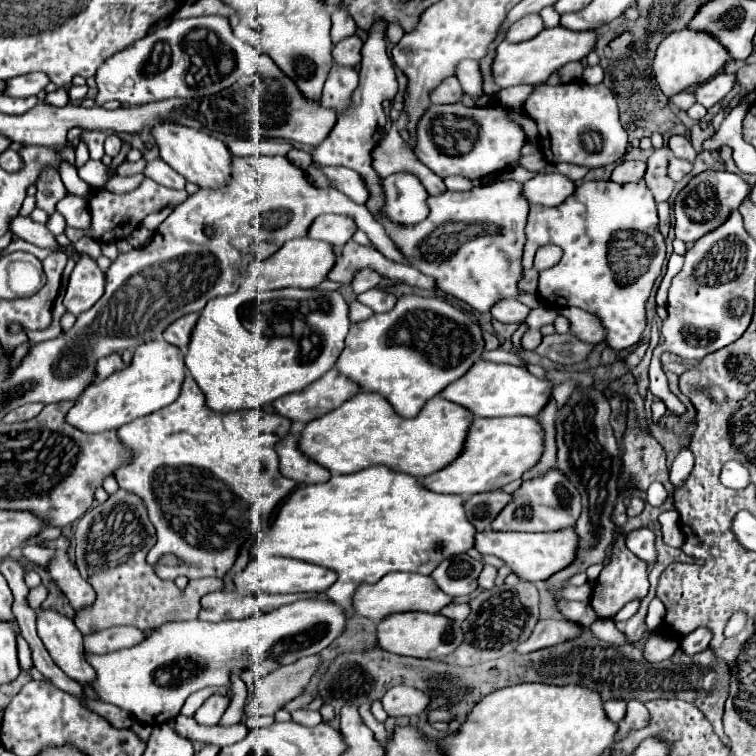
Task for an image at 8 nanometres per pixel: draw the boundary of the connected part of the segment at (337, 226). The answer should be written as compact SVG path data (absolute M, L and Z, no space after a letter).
M322 214L310 226L308 238L324 240L328 244L334 244L334 246L340 246L342 248L354 236L356 230L358 230L358 226L356 226L356 222L350 216Z

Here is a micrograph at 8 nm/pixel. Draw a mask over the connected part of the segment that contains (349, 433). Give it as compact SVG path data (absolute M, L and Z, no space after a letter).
M358 392L340 408L306 424L300 434L300 448L332 474L352 474L384 464L396 472L424 478L446 468L462 454L472 422L474 414L470 414L468 408L440 396L434 396L418 416L402 418L384 396L376 392Z

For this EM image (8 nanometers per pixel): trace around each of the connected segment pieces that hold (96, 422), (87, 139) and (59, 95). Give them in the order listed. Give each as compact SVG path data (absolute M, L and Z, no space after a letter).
M152 340L134 350L130 366L114 372L102 382L94 382L82 392L74 408L68 412L66 420L82 432L106 432L110 428L120 428L136 418L172 404L180 396L180 388L186 376L184 352L166 340Z
M82 131L80 139L87 144L92 160L100 160L100 158L105 155L104 142L106 137L107 136L100 131Z
M60 88L60 90L52 92L52 94L46 94L44 102L46 102L46 104L52 104L52 106L66 106L66 104L70 102L70 98L68 98L66 90L62 90L62 88Z

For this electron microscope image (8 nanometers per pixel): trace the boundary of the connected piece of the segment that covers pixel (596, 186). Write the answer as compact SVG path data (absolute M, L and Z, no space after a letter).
M612 180L600 182L584 182L576 188L576 192L566 198L558 206L538 206L534 204L528 214L526 224L526 246L522 256L522 266L532 268L532 260L538 248L546 244L556 244L562 248L562 260L540 272L538 278L538 296L544 306L564 308L576 306L582 308L596 318L602 320L606 330L604 344L612 350L626 350L642 338L646 328L646 302L650 298L650 290L660 276L664 258L666 258L666 244L658 232L658 214L656 214L656 200L650 196L646 182L640 180L636 184L616 184Z

